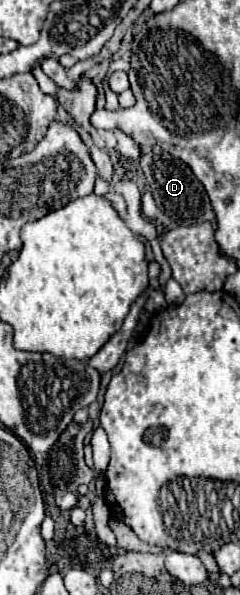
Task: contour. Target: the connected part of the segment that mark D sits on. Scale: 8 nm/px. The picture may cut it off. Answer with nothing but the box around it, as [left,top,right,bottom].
[141,152,215,226]

